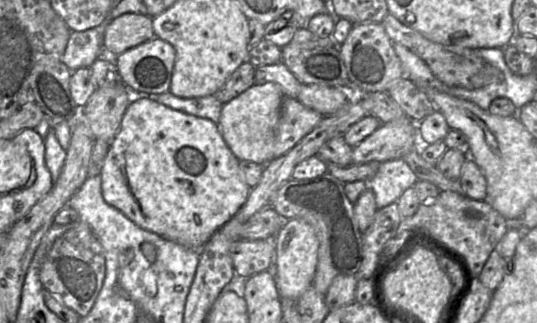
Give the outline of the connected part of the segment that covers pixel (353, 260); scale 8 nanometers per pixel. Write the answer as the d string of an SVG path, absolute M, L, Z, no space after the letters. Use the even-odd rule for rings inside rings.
M329 172L314 179L290 179L273 196L270 206L286 220L303 219L313 227L319 241L318 264L313 286L322 295L327 294L332 281L337 276L357 274L364 259L362 233L355 218L354 204L345 194L344 184Z

